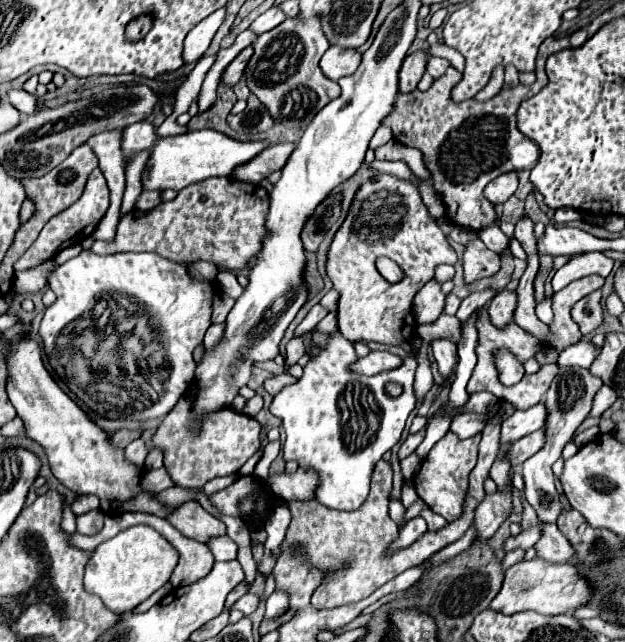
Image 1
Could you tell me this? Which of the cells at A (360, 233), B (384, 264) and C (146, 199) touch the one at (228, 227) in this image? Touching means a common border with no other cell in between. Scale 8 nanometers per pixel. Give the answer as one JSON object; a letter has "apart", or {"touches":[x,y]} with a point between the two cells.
{"A":"apart","B":"apart","C":{"touches":[152,208]}}

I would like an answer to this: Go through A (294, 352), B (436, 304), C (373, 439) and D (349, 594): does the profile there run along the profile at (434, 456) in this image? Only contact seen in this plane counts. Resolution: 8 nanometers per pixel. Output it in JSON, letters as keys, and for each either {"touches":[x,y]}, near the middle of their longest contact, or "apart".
{"A":"apart","B":"apart","C":"apart","D":{"touches":[467,481]}}

